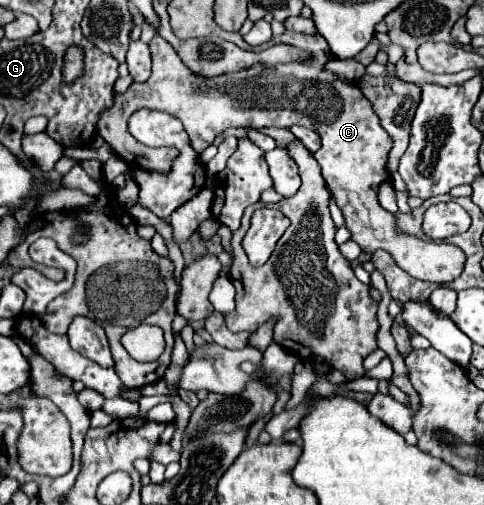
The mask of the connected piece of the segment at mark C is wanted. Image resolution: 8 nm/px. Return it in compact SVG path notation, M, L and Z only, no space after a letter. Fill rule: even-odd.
M285 31L283 35L273 37L269 43L265 43L263 49L269 49L269 47L279 45L279 43L293 45L293 47L299 47L299 49L311 53L313 61L305 59L305 61L291 61L291 63L277 63L277 65L255 63L253 67L247 67L247 69L241 69L241 71L235 71L235 73L217 75L217 77L203 77L203 75L193 73L191 69L185 69L185 65L181 63L181 59L173 51L173 47L163 37L155 35L149 43L149 49L151 49L151 55L153 55L151 77L143 83L133 83L123 95L115 95L113 105L103 109L101 115L99 115L97 135L101 135L109 143L109 147L133 169L137 169L137 167L147 169L149 167L149 169L157 169L157 171L169 171L169 165L177 157L177 151L153 149L153 147L145 147L141 143L135 143L131 133L127 131L127 119L133 111L137 111L141 107L149 107L149 109L157 109L157 111L165 111L169 115L175 115L183 123L185 131L189 133L189 143L197 153L203 153L219 133L223 133L225 129L231 129L231 127L245 127L245 129L281 127L283 129L283 127L287 127L287 123L301 123L301 125L313 129L321 137L321 149L317 153L313 153L313 157L321 165L323 179L327 181L327 187L331 189L331 193L337 199L339 209L343 211L345 227L351 231L351 239L365 253L375 253L377 249L385 249L395 259L395 263L415 279L433 281L433 283L439 283L439 285L447 285L447 283L455 281L461 275L461 269L465 265L465 255L461 253L461 249L457 249L455 245L425 241L425 239L419 239L415 235L403 233L397 227L397 215L385 211L379 205L377 191L373 189L373 185L378 184L379 175L380 184L389 181L391 178L389 171L387 171L387 153L391 149L391 137L379 125L379 117L373 113L371 103L365 99L365 95L361 93L361 89L357 85L345 85L333 73L323 71L325 61L331 59L327 41L321 35L305 35L305 33L297 33L297 31Z

